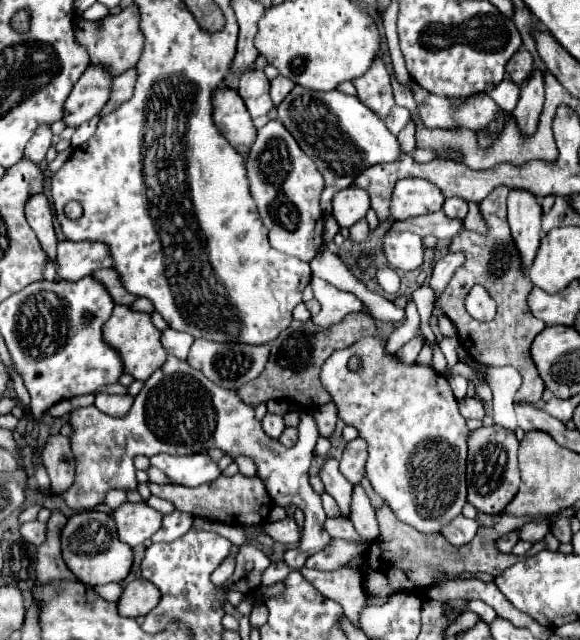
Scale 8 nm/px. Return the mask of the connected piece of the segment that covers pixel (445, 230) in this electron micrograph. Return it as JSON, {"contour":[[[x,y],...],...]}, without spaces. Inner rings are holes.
{"contour":[[[443,210],[439,212],[433,212],[433,214],[425,214],[425,216],[417,216],[413,220],[397,220],[391,224],[389,230],[397,230],[397,232],[413,232],[413,234],[419,234],[421,238],[433,234],[435,238],[453,238],[459,230],[463,228],[463,222],[461,220],[451,220],[445,216]]]}

